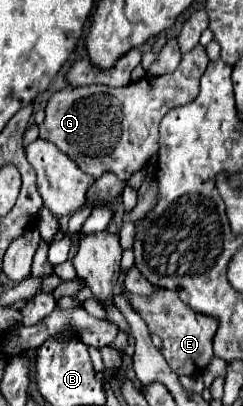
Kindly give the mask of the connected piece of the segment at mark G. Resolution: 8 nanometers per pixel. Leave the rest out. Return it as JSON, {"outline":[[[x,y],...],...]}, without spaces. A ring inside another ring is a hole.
{"outline":[[[203,45],[193,47],[183,55],[179,67],[161,77],[143,79],[129,83],[125,87],[105,87],[105,85],[87,85],[87,87],[65,87],[51,95],[45,107],[45,123],[39,127],[41,139],[53,143],[63,151],[83,173],[101,177],[107,171],[113,171],[121,181],[127,181],[135,171],[139,171],[153,155],[157,155],[159,123],[167,111],[179,105],[187,105],[197,97],[199,79],[207,69],[207,53]],[[137,119],[143,121],[145,133],[137,131],[133,125]]]}

